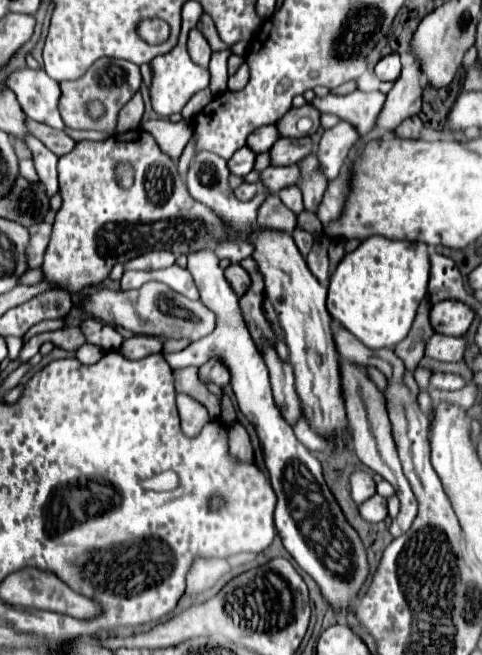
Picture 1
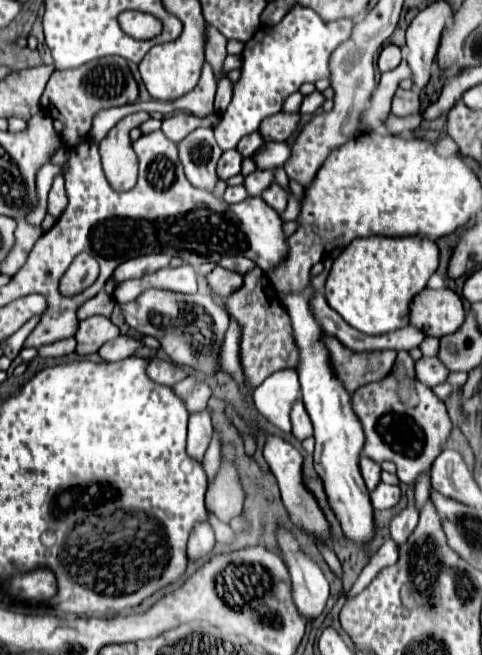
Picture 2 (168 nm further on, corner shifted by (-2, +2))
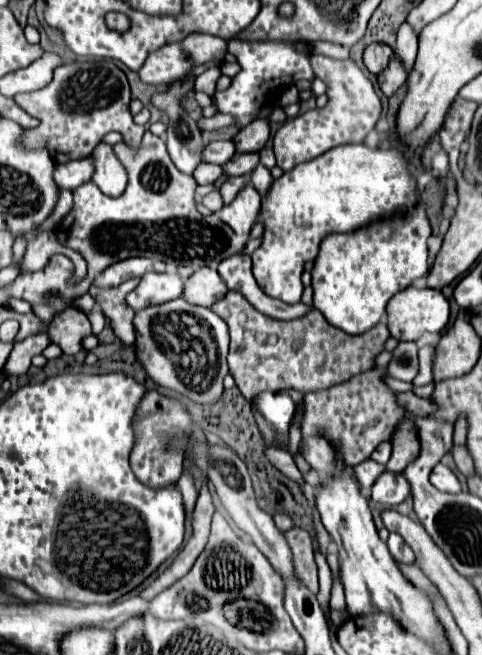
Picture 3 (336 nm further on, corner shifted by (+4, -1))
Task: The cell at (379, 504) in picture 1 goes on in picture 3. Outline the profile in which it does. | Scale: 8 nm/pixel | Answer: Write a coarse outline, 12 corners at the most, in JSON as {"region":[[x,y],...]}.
{"region":[[384,471],[372,487],[372,501],[400,505],[410,495],[402,473]]}

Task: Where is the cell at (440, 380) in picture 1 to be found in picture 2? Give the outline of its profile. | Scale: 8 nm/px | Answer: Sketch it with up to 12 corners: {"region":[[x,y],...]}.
{"region":[[438,360],[416,362],[416,376],[422,384],[434,388],[444,384],[450,370]]}

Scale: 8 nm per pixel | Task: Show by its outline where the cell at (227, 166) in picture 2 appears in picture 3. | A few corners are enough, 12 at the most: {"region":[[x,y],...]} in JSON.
{"region":[[200,163],[192,177],[210,185],[222,175],[220,165]]}

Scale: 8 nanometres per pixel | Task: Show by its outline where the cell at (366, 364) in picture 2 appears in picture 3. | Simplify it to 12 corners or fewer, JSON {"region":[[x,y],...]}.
{"region":[[228,291],[230,375],[318,391],[374,367],[386,321],[348,335],[310,309],[276,321]]}

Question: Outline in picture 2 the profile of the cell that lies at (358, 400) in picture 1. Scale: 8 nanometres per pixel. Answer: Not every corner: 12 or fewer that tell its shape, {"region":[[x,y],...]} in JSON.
{"region":[[408,502],[390,522],[392,540],[402,544],[418,524],[418,510]]}

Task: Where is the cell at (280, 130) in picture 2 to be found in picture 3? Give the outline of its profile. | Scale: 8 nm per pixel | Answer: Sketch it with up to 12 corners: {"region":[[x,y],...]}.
{"region":[[256,119],[232,139],[236,153],[260,151],[270,135],[266,119]]}

